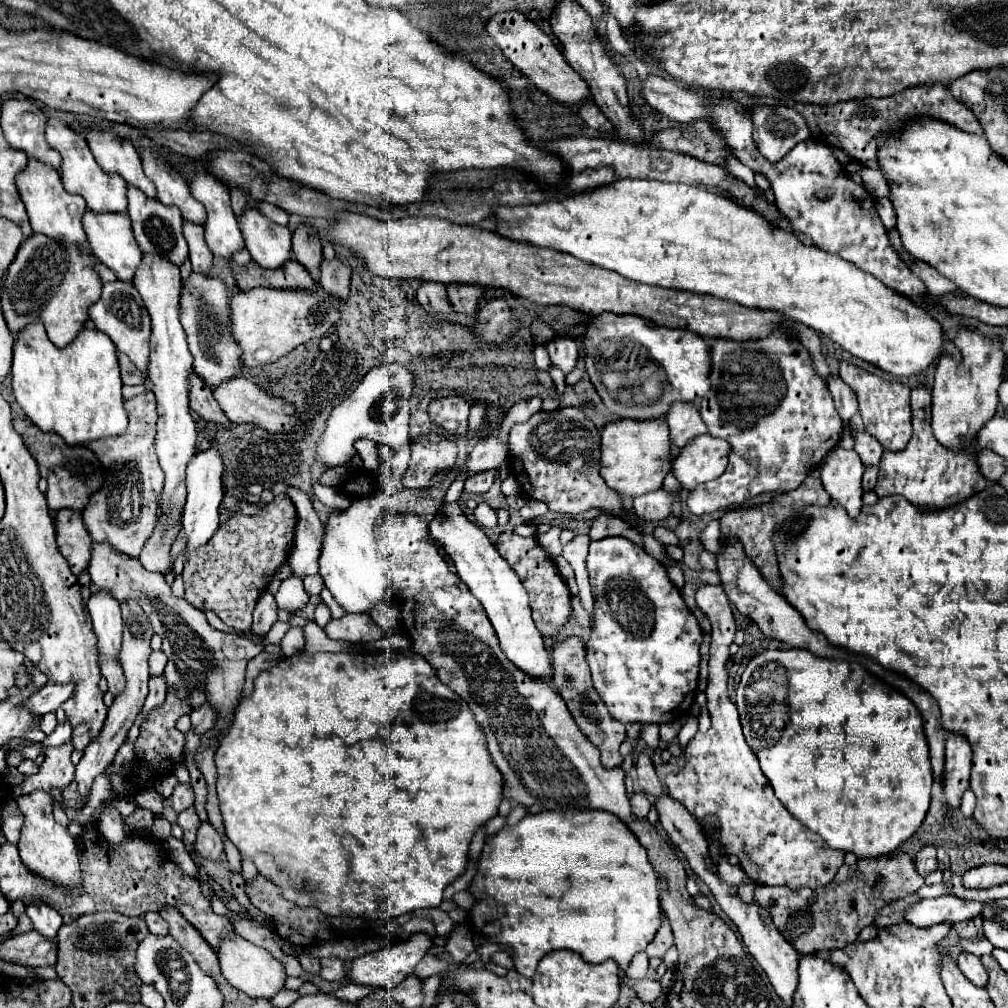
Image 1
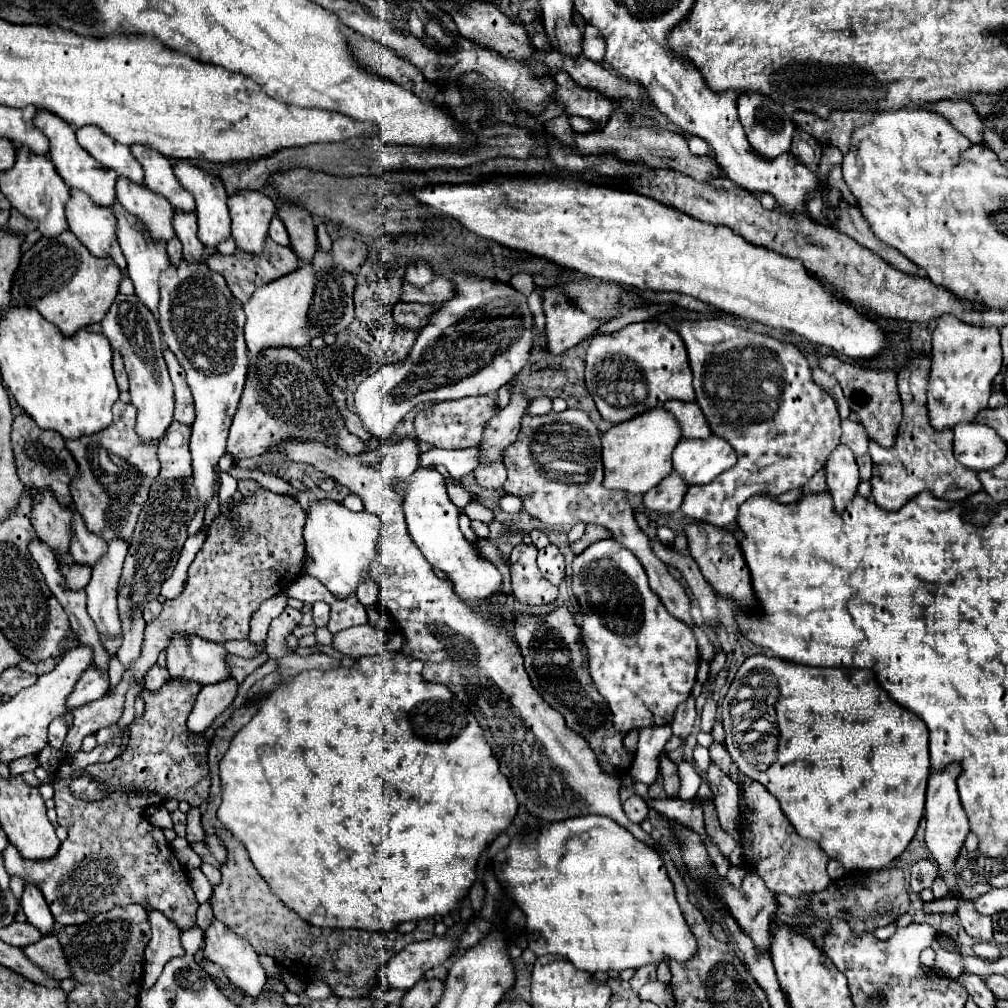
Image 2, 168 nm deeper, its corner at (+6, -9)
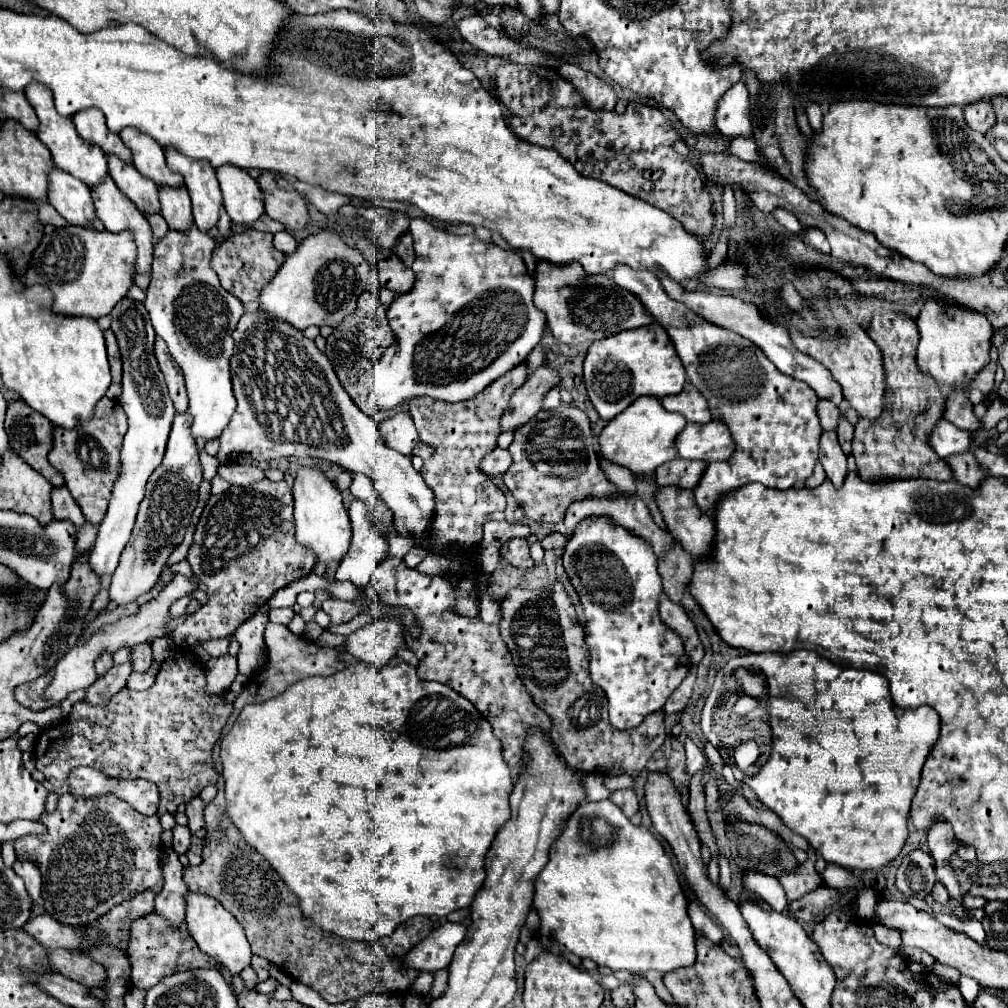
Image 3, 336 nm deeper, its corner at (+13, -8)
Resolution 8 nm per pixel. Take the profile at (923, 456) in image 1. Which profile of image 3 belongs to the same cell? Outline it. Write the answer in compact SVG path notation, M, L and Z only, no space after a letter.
M892 314L890 324L874 324L868 328L868 334L882 350L886 394L882 416L876 422L860 418L854 428L852 454L856 458L858 474L866 482L890 482L906 478L928 478L940 482L954 480L948 462L940 458L928 444L928 436L944 416L946 394L942 388L934 386L932 378L924 378L918 372L916 346L920 336L916 322L904 314Z

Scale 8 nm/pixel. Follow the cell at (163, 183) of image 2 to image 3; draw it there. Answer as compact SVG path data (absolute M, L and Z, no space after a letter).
M122 130L120 138L132 150L134 166L144 178L150 178L158 186L170 186L170 188L184 186L180 174L168 170L164 162L164 150L160 150L160 144L154 142L154 138L148 138L138 130Z

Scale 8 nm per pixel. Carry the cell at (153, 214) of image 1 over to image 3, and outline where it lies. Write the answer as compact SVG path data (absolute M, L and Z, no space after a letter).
M108 156L110 178L116 182L118 190L136 204L142 214L160 214L158 186L138 174L132 164L120 162L116 156Z

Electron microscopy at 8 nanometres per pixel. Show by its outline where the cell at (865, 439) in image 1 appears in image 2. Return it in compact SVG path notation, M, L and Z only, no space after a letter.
M843 419L841 421L841 429L843 429L843 435L841 435L841 443L847 445L855 455L865 455L869 449L869 437L865 433L865 427L857 421L851 421L851 419Z

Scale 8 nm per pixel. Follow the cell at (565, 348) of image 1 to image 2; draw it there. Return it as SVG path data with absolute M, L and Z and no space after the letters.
M559 287L545 289L543 311L547 347L553 355L561 355L567 349L579 345L583 339L593 337L601 325L601 321L583 315L583 311L577 307L571 307L571 303L563 299L563 291L559 291Z

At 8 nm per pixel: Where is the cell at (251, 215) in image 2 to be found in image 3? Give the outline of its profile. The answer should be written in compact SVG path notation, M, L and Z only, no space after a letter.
M218 168L218 182L224 194L224 208L234 224L250 226L264 214L264 200L258 182L242 168Z

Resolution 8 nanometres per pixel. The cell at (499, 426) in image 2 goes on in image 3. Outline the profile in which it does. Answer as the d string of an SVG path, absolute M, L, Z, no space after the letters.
M540 366L532 376L528 376L528 380L512 394L510 398L510 406L506 408L506 412L500 418L500 428L502 432L508 430L516 430L520 428L524 422L528 422L532 416L536 416L542 406L542 398L544 394L558 386L560 378L556 374L556 370L552 370L550 366Z

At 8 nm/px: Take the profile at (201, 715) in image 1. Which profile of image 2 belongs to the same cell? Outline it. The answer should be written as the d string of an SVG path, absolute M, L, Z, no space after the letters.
M231 677L223 683L213 683L211 687L203 687L197 703L193 707L191 717L187 719L187 727L193 733L203 733L209 729L209 725L233 703L237 695L239 683Z

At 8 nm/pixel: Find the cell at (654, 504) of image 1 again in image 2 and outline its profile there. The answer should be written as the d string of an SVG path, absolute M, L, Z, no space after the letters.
M671 471L671 475L667 475L667 479L659 483L659 487L653 487L651 491L647 491L647 495L643 495L643 503L647 509L657 513L673 513L677 511L677 507L681 507L685 493L687 485L683 483L683 479L679 479L679 475L675 475L675 471Z

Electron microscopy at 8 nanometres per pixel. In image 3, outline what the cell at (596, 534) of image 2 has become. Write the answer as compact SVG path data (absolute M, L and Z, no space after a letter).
M554 532L554 534L546 536L540 544L544 546L544 550L558 550L558 548L562 548L566 542L568 542L566 536L562 536L560 532Z

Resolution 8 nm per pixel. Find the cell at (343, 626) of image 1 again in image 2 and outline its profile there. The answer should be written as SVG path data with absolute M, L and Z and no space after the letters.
M369 623L343 629L333 637L333 647L339 653L353 659L385 653L385 645L387 645L387 635Z

